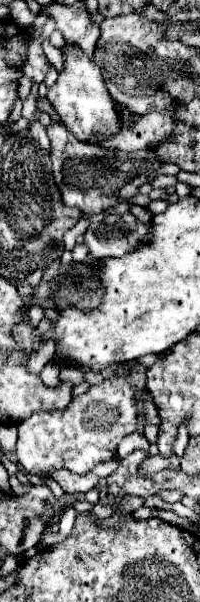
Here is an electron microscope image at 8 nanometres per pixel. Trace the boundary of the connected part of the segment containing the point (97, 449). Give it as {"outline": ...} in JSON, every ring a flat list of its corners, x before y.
{"outline":[[136,365,128,375,116,375,106,379,98,387,90,387,84,395,74,397,62,411,38,411,18,425,16,455,18,463,28,473,52,473,54,469,68,469,84,475,102,461,116,457,118,443,136,431,138,401,136,393,144,395,144,425,160,425,158,407,146,389,146,369]]}

